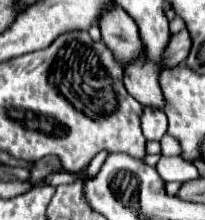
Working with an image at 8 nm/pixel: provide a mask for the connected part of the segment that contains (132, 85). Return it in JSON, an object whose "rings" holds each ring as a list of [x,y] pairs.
{"rings":[[[151,60],[135,62],[135,66],[125,66],[125,88],[127,92],[151,108],[165,108],[165,98],[159,86],[159,68],[151,64]]]}

